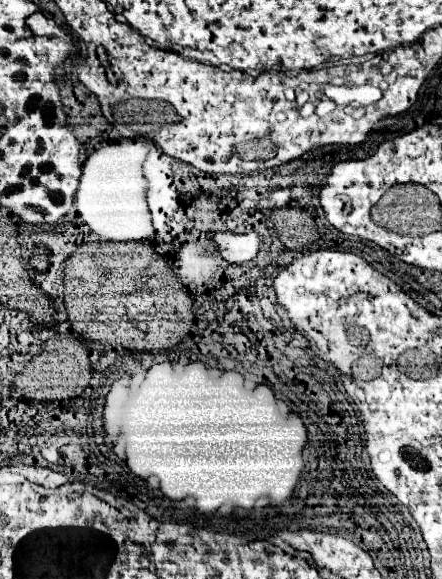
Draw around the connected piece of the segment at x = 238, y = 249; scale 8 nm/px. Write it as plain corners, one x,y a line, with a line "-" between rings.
215,233
213,237
219,253
223,255
225,261
241,265
241,263
249,263
251,259
257,257
263,239
259,233
245,233
245,235
237,235
237,233

